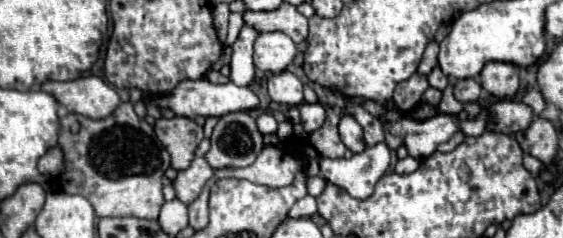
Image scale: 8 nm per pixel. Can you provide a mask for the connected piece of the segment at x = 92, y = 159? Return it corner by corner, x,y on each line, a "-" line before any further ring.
120,103
120,107
106,119
94,121
76,113
68,113
60,119
60,137
58,147
64,153
64,171
54,179
56,187
64,193
84,195
92,205
98,217
140,217
156,219
164,203
162,197
162,177
170,167
170,155
164,145
158,141
152,125
146,119
134,113
132,103

